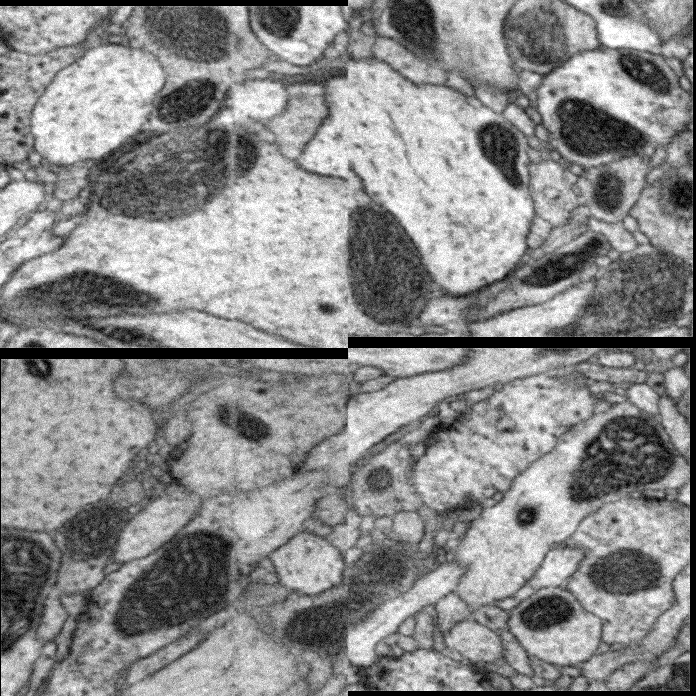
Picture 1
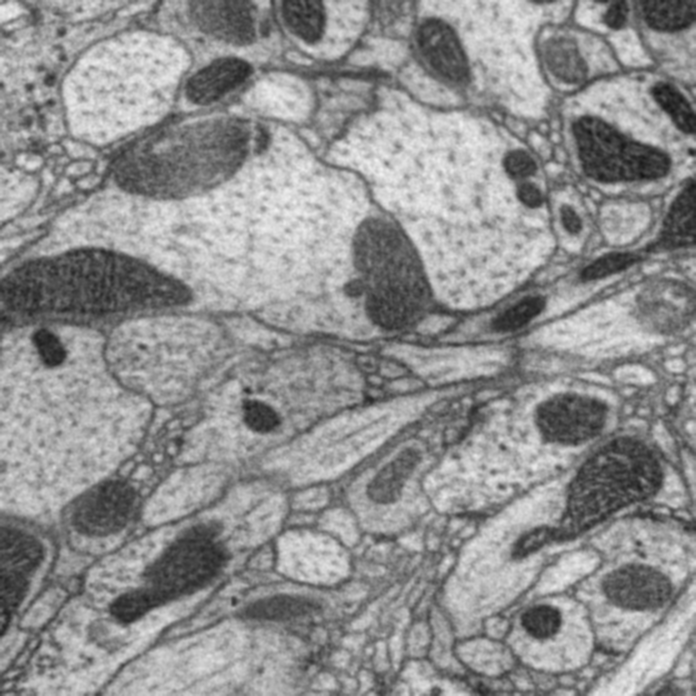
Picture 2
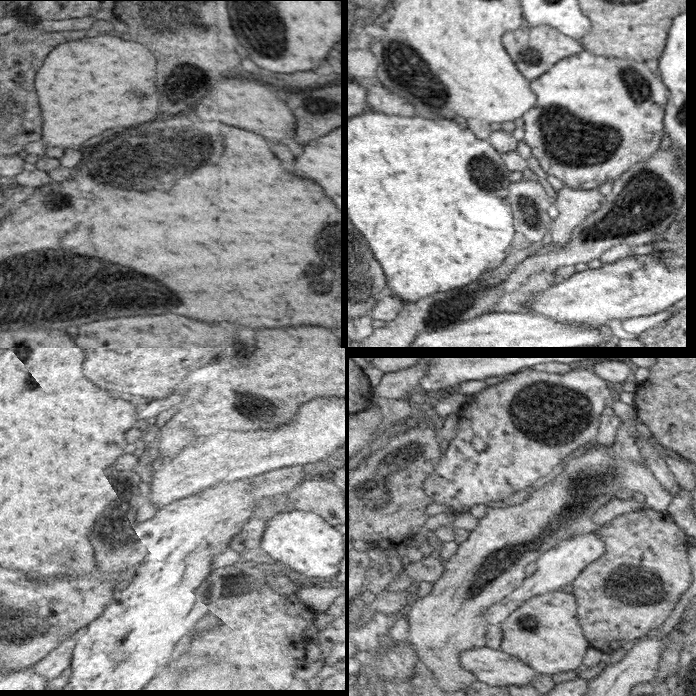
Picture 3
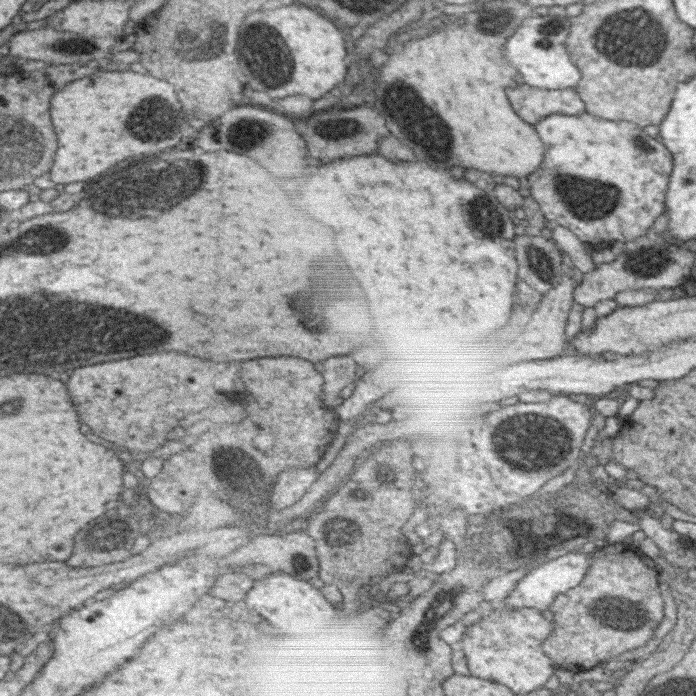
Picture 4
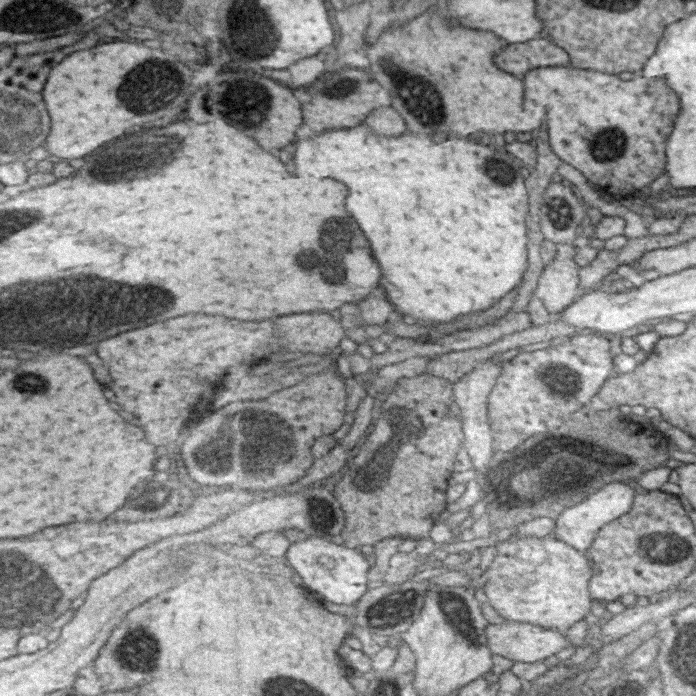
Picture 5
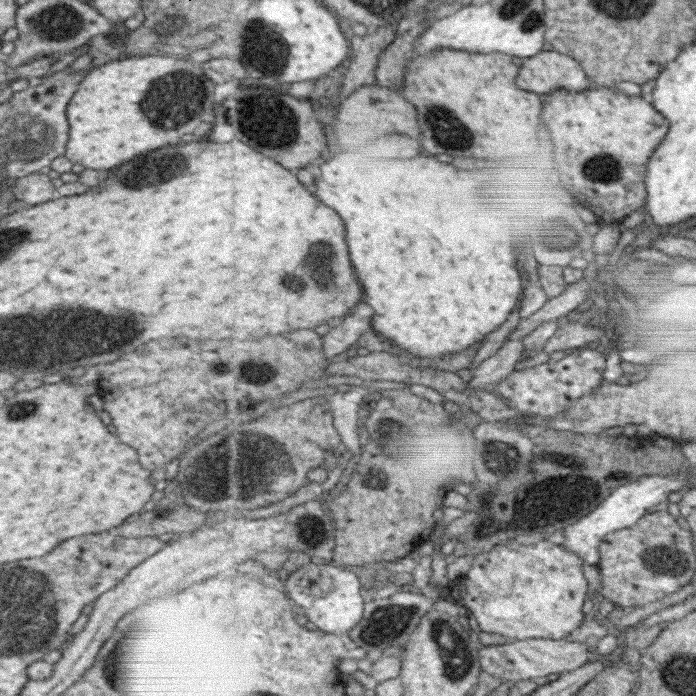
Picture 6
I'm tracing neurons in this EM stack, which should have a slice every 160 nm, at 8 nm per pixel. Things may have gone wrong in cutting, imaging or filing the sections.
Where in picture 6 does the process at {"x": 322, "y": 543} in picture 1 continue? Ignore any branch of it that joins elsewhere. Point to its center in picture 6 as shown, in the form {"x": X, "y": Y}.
{"x": 332, "y": 599}

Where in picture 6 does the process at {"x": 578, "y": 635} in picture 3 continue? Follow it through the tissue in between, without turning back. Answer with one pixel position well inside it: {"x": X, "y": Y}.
{"x": 525, "y": 591}

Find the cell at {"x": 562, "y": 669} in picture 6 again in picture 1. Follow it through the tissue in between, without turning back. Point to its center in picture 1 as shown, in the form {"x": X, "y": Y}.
{"x": 470, "y": 639}

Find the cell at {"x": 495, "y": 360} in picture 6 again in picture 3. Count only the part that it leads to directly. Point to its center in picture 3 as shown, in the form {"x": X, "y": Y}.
{"x": 493, "y": 563}

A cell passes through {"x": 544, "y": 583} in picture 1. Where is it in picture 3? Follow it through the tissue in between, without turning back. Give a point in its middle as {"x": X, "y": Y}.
{"x": 560, "y": 568}

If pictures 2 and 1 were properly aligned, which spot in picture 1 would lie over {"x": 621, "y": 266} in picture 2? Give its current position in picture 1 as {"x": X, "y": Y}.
{"x": 604, "y": 246}

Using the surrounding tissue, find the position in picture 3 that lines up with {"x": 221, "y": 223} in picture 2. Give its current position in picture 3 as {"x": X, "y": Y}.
{"x": 192, "y": 225}

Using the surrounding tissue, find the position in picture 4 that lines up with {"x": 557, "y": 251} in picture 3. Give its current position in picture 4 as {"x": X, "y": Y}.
{"x": 568, "y": 298}

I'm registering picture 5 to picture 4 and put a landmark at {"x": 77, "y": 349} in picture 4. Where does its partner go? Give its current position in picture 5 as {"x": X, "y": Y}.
{"x": 100, "y": 315}

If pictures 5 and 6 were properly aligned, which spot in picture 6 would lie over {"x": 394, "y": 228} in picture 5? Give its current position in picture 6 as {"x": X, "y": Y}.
{"x": 391, "y": 247}

